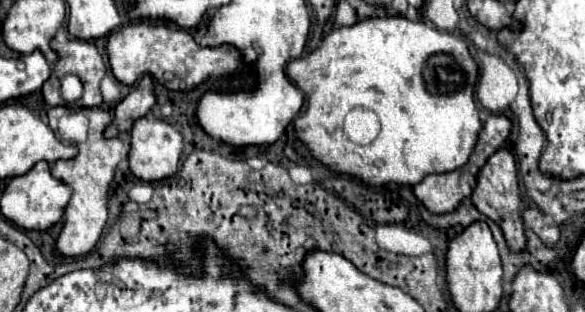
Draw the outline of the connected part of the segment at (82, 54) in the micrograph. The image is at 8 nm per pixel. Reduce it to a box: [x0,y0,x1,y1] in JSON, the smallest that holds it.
[43,39,107,107]

